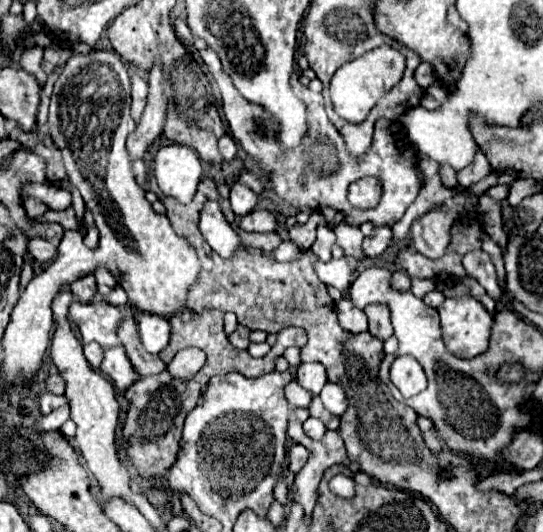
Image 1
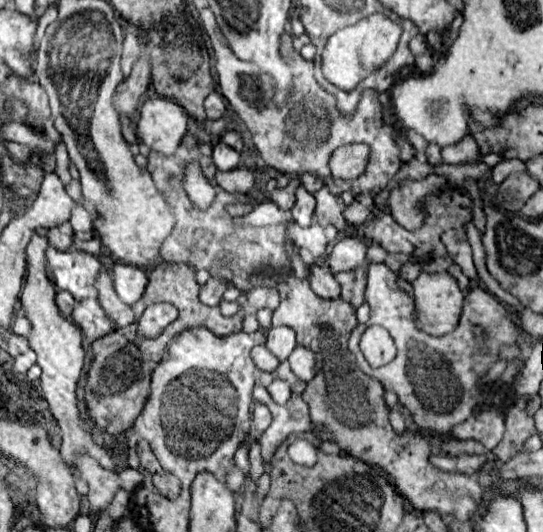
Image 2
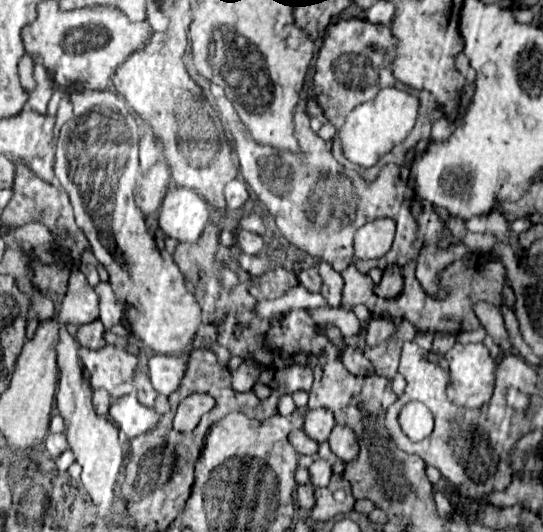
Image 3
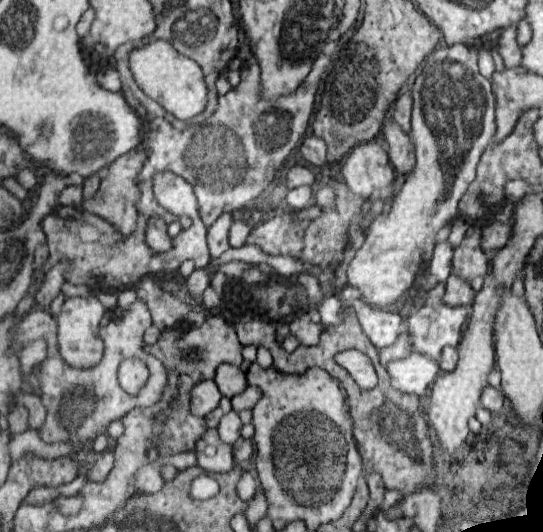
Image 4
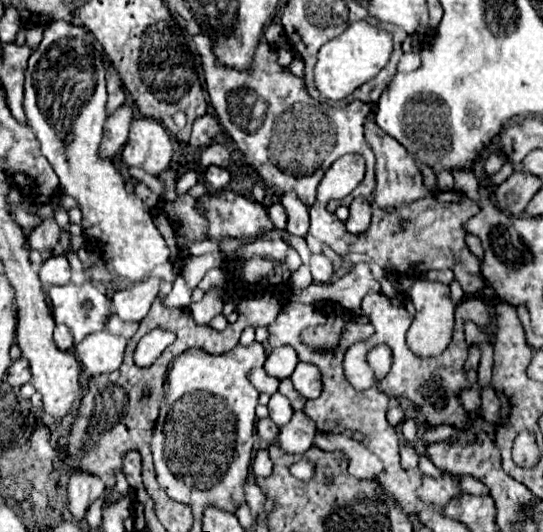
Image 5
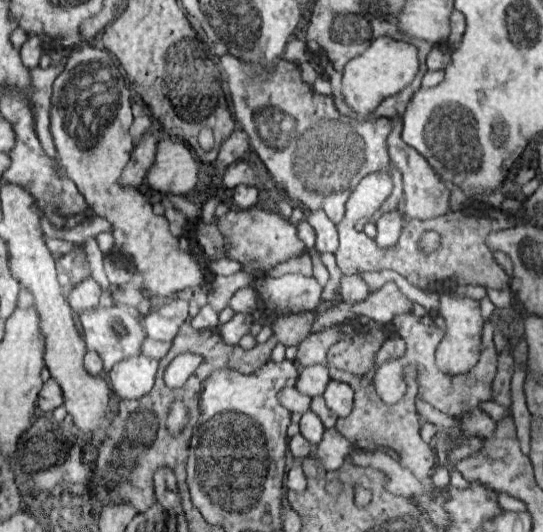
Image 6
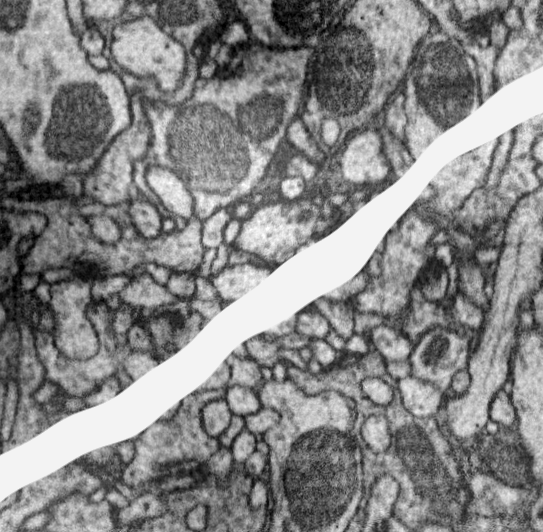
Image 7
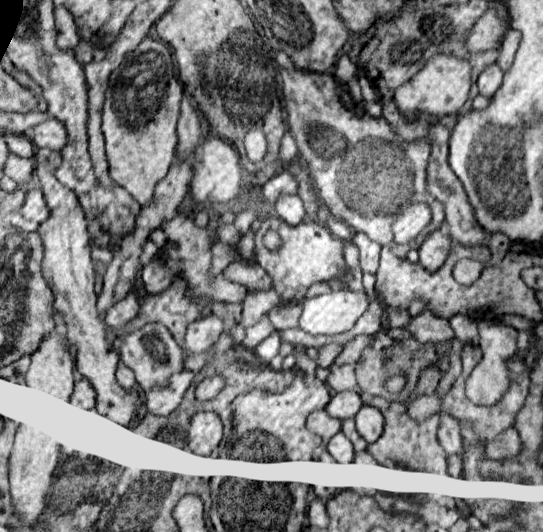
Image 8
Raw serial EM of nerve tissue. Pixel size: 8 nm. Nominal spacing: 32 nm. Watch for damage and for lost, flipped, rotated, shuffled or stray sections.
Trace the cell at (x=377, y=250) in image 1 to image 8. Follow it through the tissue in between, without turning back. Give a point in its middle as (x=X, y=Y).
(x=434, y=251)

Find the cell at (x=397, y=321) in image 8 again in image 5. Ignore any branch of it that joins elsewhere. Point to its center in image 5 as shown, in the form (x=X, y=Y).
(x=322, y=270)

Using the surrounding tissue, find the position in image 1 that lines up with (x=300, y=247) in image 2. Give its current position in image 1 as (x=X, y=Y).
(x=323, y=282)

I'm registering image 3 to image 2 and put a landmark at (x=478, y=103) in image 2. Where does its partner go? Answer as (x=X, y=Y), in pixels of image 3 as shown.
(x=498, y=171)

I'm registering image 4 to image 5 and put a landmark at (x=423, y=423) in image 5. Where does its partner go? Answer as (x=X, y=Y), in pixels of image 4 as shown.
(x=86, y=438)

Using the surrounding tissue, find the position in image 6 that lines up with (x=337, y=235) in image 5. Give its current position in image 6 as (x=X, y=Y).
(x=365, y=252)

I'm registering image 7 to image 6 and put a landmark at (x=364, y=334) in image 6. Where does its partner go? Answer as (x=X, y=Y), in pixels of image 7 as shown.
(x=170, y=323)

